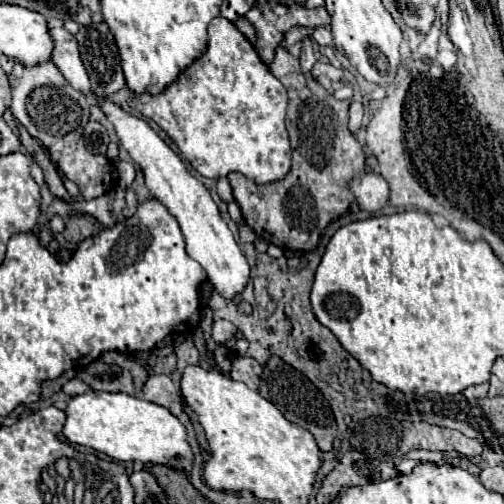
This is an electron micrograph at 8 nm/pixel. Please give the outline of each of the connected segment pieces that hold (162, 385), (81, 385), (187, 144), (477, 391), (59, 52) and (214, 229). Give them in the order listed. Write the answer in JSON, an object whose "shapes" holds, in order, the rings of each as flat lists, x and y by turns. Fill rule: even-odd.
{"shapes":[[[151,375,143,387,143,393,147,401,167,407,175,417,183,413,183,405,177,397,177,387,167,375]],[[71,379,71,381,67,381,65,385,63,385,63,391,67,393,67,395,79,395,79,393,85,393,85,391,89,391,89,385,83,381,83,379]],[[217,17,209,23,209,43,207,51,193,61,169,87,159,93,135,95,129,105,137,109,143,117,153,119,179,147,183,157,201,173,203,177,217,179,229,173,251,173,257,185,281,181,291,169,291,143,285,127,287,115,287,89,283,83,271,75,269,67,261,61,253,45,243,37,235,23,225,17]],[[481,383,481,385,473,385,473,387,465,389,463,395,467,399,481,399,481,397,487,397,487,391,489,391,489,383]],[[63,27,51,29,49,31,53,41,55,41,55,51,53,51,53,63,57,65,57,69,65,75,65,79,79,91,83,91,87,97,93,97,89,87,89,77,87,71,81,63,79,57,79,49,77,49,77,39]],[[97,97,97,103,101,105,109,121,115,125,121,145,127,149,131,159,143,169,145,185,149,187,153,197,159,199,169,209,169,213,179,221,187,243,187,255,207,271,209,281,225,299,233,299,241,295,251,281,249,263,243,251,239,249,233,233,229,231,227,223,221,219,219,209,213,203,209,191,203,187,203,183,199,183,193,175,189,175,179,155,173,153,167,147,167,143,143,119,127,115,121,107,117,107,115,103,109,103,107,99]]]}

